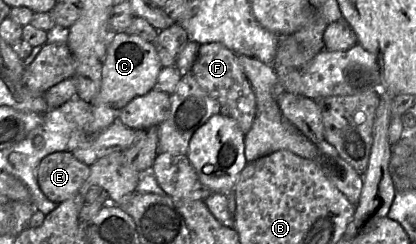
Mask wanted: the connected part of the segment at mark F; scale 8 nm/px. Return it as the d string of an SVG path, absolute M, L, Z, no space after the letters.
M220 43L201 44L191 72L209 96L216 99L220 106L229 109L229 116L236 120L241 132L246 134L255 119L256 101L253 88L238 61L238 54Z

